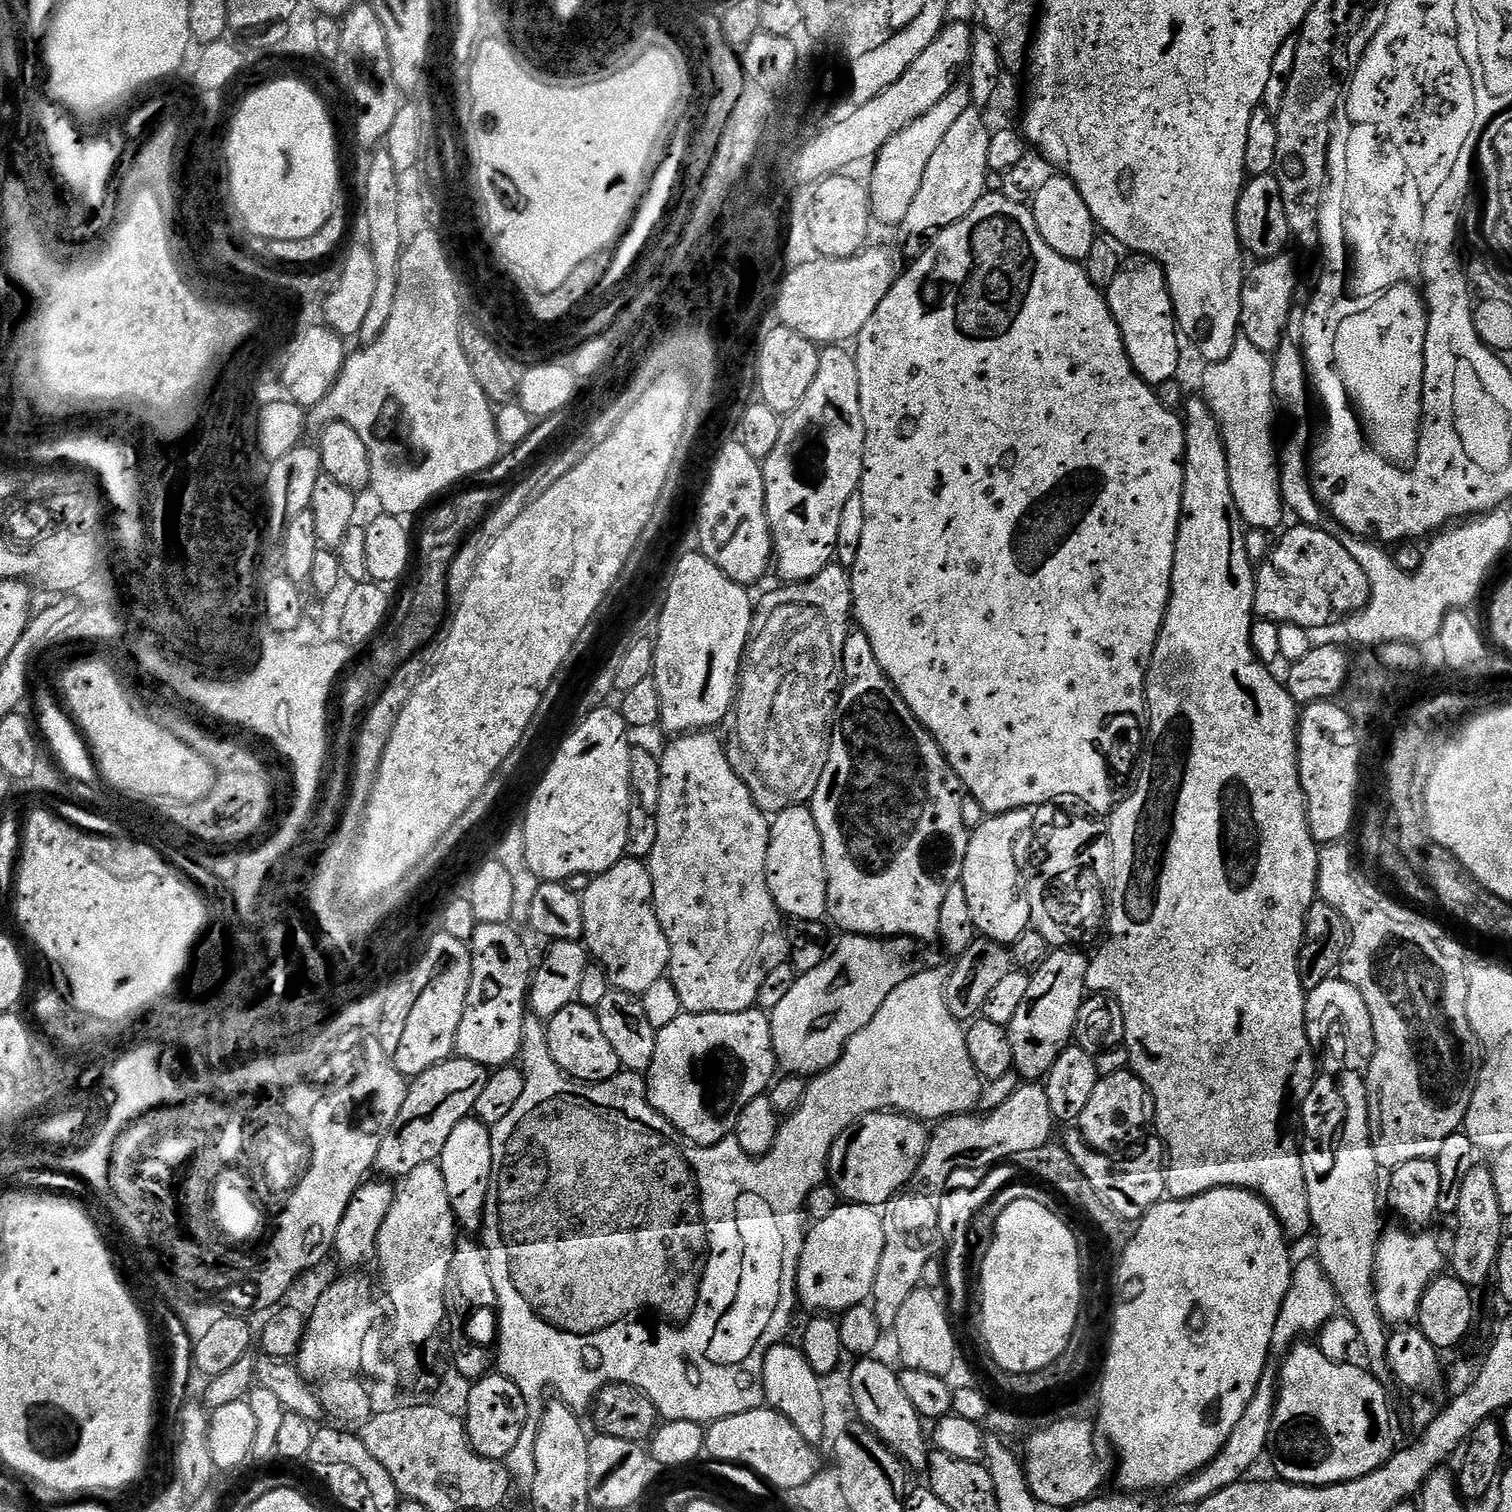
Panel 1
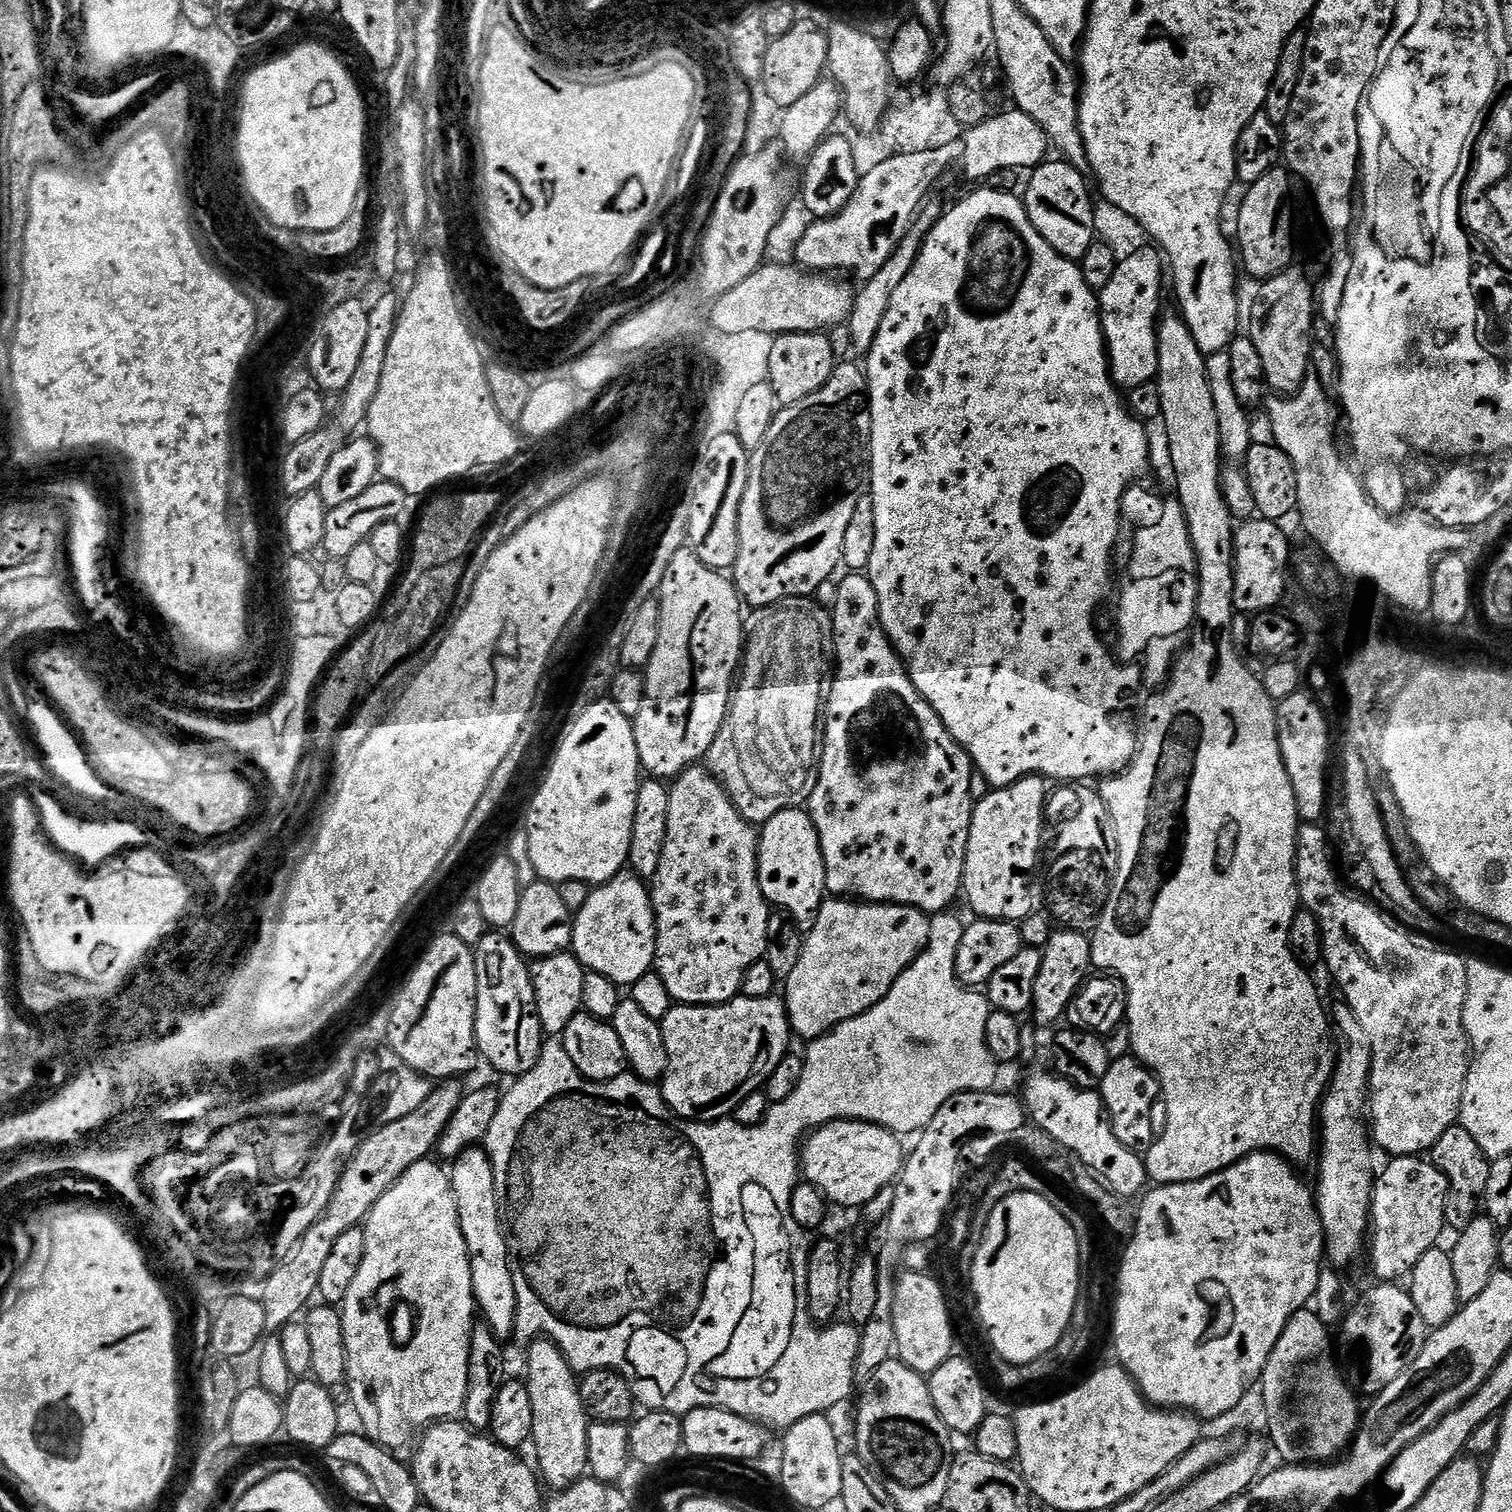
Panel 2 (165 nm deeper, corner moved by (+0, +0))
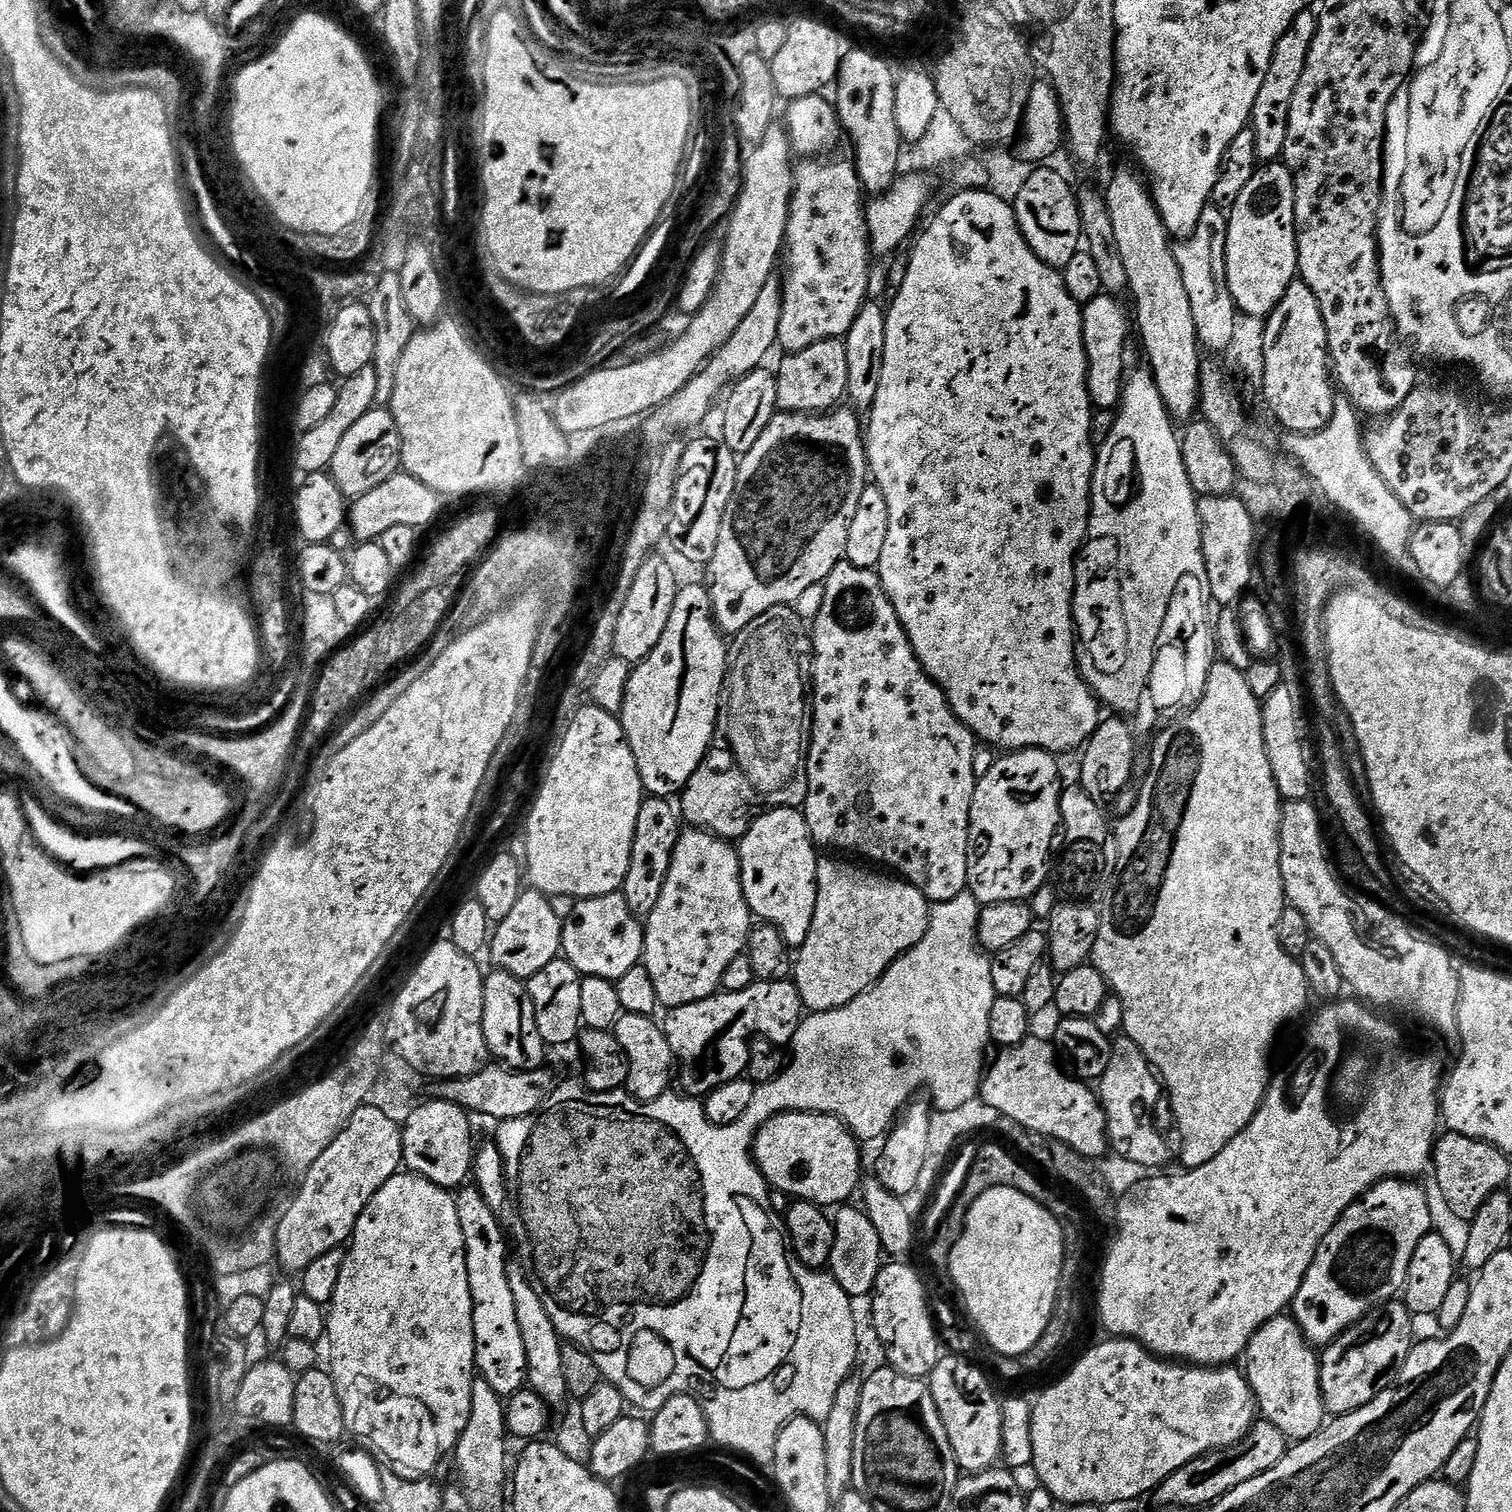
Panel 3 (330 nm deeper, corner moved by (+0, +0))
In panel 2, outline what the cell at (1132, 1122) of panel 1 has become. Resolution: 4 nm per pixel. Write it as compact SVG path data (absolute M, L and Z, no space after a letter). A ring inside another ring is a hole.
M1129 1054L1120 1060L1112 1060L1106 1070L1106 1078L1102 1078L1099 1089L1104 1100L1104 1110L1112 1123L1114 1134L1122 1146L1131 1152L1143 1153L1152 1147L1154 1128L1152 1132L1152 1107L1157 1107L1161 1099L1160 1081L1151 1070L1144 1067L1135 1056Z

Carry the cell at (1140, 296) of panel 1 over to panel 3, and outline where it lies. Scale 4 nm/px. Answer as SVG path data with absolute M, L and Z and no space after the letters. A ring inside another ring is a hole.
M1101 294L1095 296L1089 304L1083 305L1084 345L1086 346L1086 358L1088 359L1088 393L1096 408L1116 408L1121 403L1126 383L1126 371L1124 367L1128 364L1128 328L1130 332L1130 312L1124 309L1123 299L1112 294Z

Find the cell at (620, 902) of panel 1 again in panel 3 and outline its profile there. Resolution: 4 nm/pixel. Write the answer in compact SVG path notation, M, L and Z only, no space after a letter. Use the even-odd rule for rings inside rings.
M620 892L595 896L573 903L572 913L566 916L560 939L563 959L569 960L580 975L597 976L613 982L622 978L626 970L641 963L644 955L644 924L626 906L626 898Z

